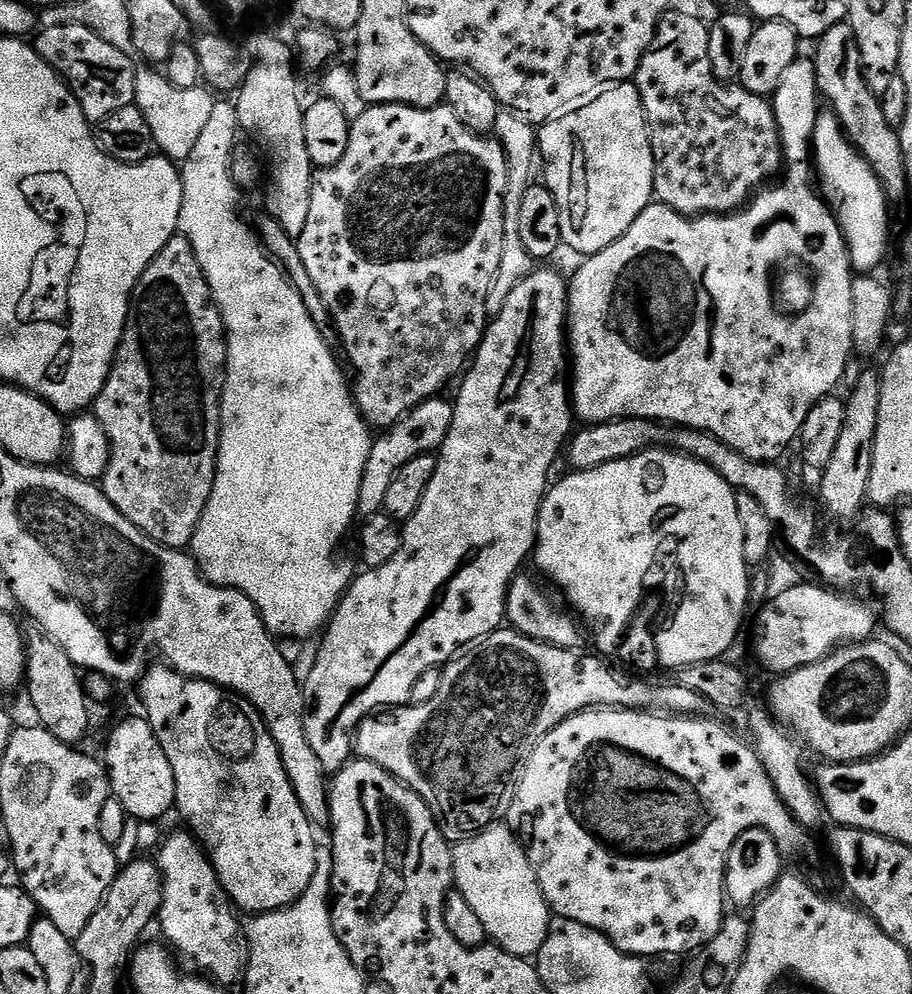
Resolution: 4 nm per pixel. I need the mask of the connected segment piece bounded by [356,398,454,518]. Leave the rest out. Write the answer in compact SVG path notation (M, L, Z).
M445 398L424 400L414 410L410 410L390 429L381 431L372 441L370 458L366 458L366 470L362 470L362 486L358 490L357 513L361 517L373 516L381 511L386 502L386 489L394 482L394 474L410 458L439 453L446 442L446 434L450 434L450 426L454 422L453 401Z

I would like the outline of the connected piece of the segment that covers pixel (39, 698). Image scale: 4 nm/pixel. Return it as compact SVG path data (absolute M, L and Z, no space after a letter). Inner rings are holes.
M43 634L29 635L26 640L26 663L24 675L26 689L32 699L32 708L36 711L39 727L44 728L54 738L64 744L79 745L79 740L88 732L88 723L92 716L88 713L90 697L82 679L81 669L66 654L66 650L57 640L51 640ZM81 676L81 680L80 680Z

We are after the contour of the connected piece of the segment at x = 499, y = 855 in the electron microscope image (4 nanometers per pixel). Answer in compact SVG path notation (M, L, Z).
M493 826L469 835L460 845L457 843L453 847L452 867L455 891L460 892L478 913L482 926L486 926L489 941L515 956L535 957L548 937L550 909L526 858L524 845L516 839L516 835L506 826Z

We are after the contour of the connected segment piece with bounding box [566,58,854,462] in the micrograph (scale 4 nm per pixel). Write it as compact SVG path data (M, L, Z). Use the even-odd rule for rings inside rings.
M797 58L797 59L796 59L796 61L794 61L794 63L792 63L792 65L791 65L791 66L790 66L790 70L786 70L786 74L782 74L782 78L781 78L781 79L780 79L780 81L779 81L779 82L778 82L778 90L777 90L777 91L776 91L776 93L774 93L774 95L773 95L773 96L772 96L772 97L771 97L771 100L770 100L770 103L771 103L771 105L772 105L772 109L773 109L773 110L774 110L774 118L775 118L775 119L776 119L776 121L777 121L777 122L778 122L778 130L779 130L779 131L780 131L780 145L781 145L781 146L782 146L782 150L783 150L783 151L784 151L784 165L783 165L783 168L782 168L782 175L781 175L781 176L780 176L780 177L779 177L779 180L778 180L778 182L776 182L776 183L780 183L780 184L776 184L776 183L773 183L773 184L772 184L772 185L771 185L771 186L768 186L768 187L765 187L765 188L764 188L764 189L763 189L763 190L761 190L761 191L759 191L759 192L757 192L757 193L755 193L755 195L753 195L753 196L752 196L752 197L751 197L751 199L749 199L749 201L748 201L748 203L747 203L747 205L746 205L746 206L745 206L745 207L743 207L743 208L741 208L741 209L739 209L739 210L737 210L737 211L735 211L735 212L729 212L729 213L727 213L727 214L709 214L709 215L706 215L706 216L693 216L693 217L691 217L691 218L689 218L689 217L687 217L687 216L683 216L683 215L682 215L682 213L680 213L680 212L675 212L675 211L674 211L674 210L670 210L670 209L669 209L669 208L668 208L668 207L667 207L667 206L666 206L666 205L664 205L664 204L662 204L662 203L659 203L659 202L653 202L653 203L651 203L651 204L649 204L649 206L648 206L648 208L647 208L647 209L646 209L646 210L642 210L642 214L638 214L638 218L634 218L634 222L633 222L633 223L632 223L632 225L631 225L631 226L630 226L630 230L626 230L626 234L622 234L622 238L618 238L618 239L617 239L617 240L616 240L616 241L615 241L615 242L613 242L613 243L612 243L612 244L611 244L611 245L610 245L610 246L606 246L606 250L602 250L602 251L601 251L601 252L596 252L596 253L594 253L594 254L593 254L593 255L592 255L592 256L589 256L589 257L587 257L587 259L585 259L585 260L584 260L584 261L583 261L583 263L584 263L584 265L582 265L582 266L581 266L581 268L580 268L580 269L578 269L578 270L577 270L577 272L576 272L576 277L574 277L574 278L573 278L573 277L571 277L571 280L570 280L570 287L569 287L569 290L568 290L568 319L567 319L567 321L566 321L566 347L567 347L567 349L568 349L568 351L569 351L569 353L570 353L570 399L571 399L571 401L572 401L572 410L573 410L573 413L574 413L574 416L575 416L575 419L576 419L576 420L577 420L577 421L580 421L580 420L584 420L584 421L580 421L580 422L583 422L583 423L584 423L584 424L585 424L585 425L588 425L588 426L591 426L591 425L593 425L593 424L605 424L605 423L606 423L606 422L610 422L610 421L611 421L611 420L625 420L625 419L626 419L626 418L642 418L642 419L643 419L643 420L659 420L659 421L661 421L661 422L667 422L667 423L668 423L668 424L669 424L669 425L672 425L672 426L679 426L679 427L681 427L681 428L697 428L697 429L698 429L698 430L702 430L702 431L703 431L703 432L708 432L708 433L709 433L709 434L711 434L711 435L712 435L712 436L713 436L713 437L714 437L714 438L718 438L718 439L719 439L719 440L720 440L720 441L722 441L722 443L724 443L724 444L725 444L725 445L726 445L726 446L730 446L730 447L731 447L731 448L733 448L733 449L734 449L734 450L735 450L735 451L736 451L736 452L737 452L737 453L738 453L738 454L742 454L742 455L743 455L743 456L745 456L745 457L746 457L746 458L750 458L750 459L751 459L751 460L758 460L758 461L761 461L761 462L776 462L776 461L779 461L779 459L778 459L778 458L779 458L779 456L780 456L780 455L782 455L782 454L783 454L783 452L784 452L784 451L786 451L786 450L787 450L787 448L788 448L788 447L790 447L790 446L791 446L791 444L792 444L792 447L793 447L793 444L794 444L794 441L795 441L795 440L796 440L796 439L797 439L797 437L799 437L799 435L800 435L800 431L801 431L801 430L802 430L802 422L806 422L806 414L810 414L810 410L811 410L811 409L812 409L812 407L813 407L813 406L814 406L814 405L815 405L815 404L817 404L817 403L818 403L818 402L819 402L819 401L820 401L820 400L821 400L821 398L823 398L823 396L831 396L831 395L833 395L833 393L835 393L835 392L836 392L836 391L837 391L837 389L836 389L836 387L838 387L838 386L839 386L839 384L840 384L840 379L842 379L842 378L843 378L843 376L844 376L844 371L846 371L846 370L847 370L847 368L848 368L848 359L850 359L850 358L851 358L851 356L854 356L854 349L853 349L853 347L852 347L852 335L853 335L853 334L854 334L854 322L853 322L853 321L852 321L852 282L853 282L853 279L854 279L854 269L853 269L853 266L852 266L852 259L851 259L851 258L850 258L850 254L849 254L849 253L848 253L848 243L846 243L846 242L845 242L845 241L844 241L844 235L843 235L843 234L842 234L842 230L841 230L841 229L840 229L840 224L839 224L839 222L837 222L837 220L836 220L836 214L835 214L835 212L833 212L833 210L832 210L832 208L831 208L831 207L830 207L830 206L829 206L829 204L828 204L828 202L827 202L827 200L825 200L825 199L824 199L824 197L823 197L823 195L821 195L821 193L820 193L820 192L819 192L819 191L818 191L818 188L817 188L817 185L816 185L816 184L815 184L815 183L814 183L814 164L813 164L813 161L812 161L812 159L813 159L813 155L812 155L812 139L813 139L813 138L814 138L814 126L815 126L815 125L816 125L816 119L817 119L817 117L819 117L819 116L820 116L820 114L821 114L821 111L822 111L822 93L821 93L821 90L820 90L820 84L819 84L819 82L818 82L818 81L816 81L816 65L815 65L815 63L813 63L813 61L812 61L812 60L811 60L811 59L808 59L808 60L804 60L804 58ZM783 260L801 260L801 262L802 262L802 263L804 263L804 264L805 264L805 265L804 265L804 264L802 264L802 263L800 263L800 264L801 264L801 265L803 265L803 267L804 267L804 268L805 268L805 269L807 269L807 271L808 271L808 272L809 272L809 273L811 273L811 275L812 275L812 276L813 276L813 277L814 277L814 290L813 290L813 300L812 300L812 301L811 301L811 302L810 302L810 304L809 304L809 306L807 306L807 308L806 308L806 310L802 310L802 311L801 311L801 312L800 312L800 313L798 313L798 314L796 314L796 315L791 315L791 314L785 314L785 313L784 313L784 312L783 312L783 311L781 311L781 309L780 309L780 308L779 308L779 307L778 307L778 304L777 304L777 301L776 301L776 300L775 300L775 299L774 299L774 284L773 284L773 281L772 281L772 279L773 279L773 276L772 276L772 271L774 271L774 270L775 270L775 268L776 268L776 264L780 264L780 263L782 263L782 262L783 262Z

